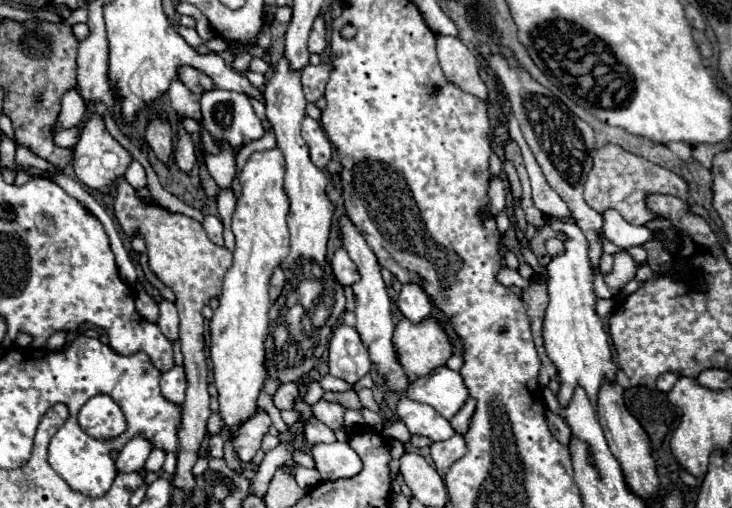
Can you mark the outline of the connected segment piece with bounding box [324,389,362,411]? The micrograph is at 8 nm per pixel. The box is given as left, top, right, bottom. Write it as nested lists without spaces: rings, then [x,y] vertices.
[[[348,389],[348,391],[342,391],[342,393],[332,393],[332,391],[328,391],[328,393],[324,393],[324,399],[326,401],[338,401],[338,403],[342,403],[346,409],[362,409],[362,403],[360,403],[360,399],[358,399],[358,393],[354,391],[354,389]]]

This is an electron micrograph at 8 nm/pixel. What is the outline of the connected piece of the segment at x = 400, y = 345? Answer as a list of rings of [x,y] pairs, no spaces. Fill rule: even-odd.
[[[428,315],[420,323],[412,323],[410,319],[402,317],[398,321],[398,325],[396,325],[396,331],[394,331],[394,345],[398,349],[400,365],[404,367],[404,371],[406,371],[406,375],[408,375],[410,381],[416,381],[422,375],[428,375],[436,367],[444,367],[446,361],[454,353],[454,347],[450,343],[450,337],[446,335],[446,331],[440,325],[440,321],[434,319],[432,315]]]

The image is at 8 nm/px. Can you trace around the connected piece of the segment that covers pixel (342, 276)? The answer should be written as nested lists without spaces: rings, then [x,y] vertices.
[[[340,247],[334,257],[332,257],[332,269],[334,269],[334,275],[336,279],[342,283],[342,285],[352,285],[360,279],[360,273],[354,265],[354,261],[350,259],[348,251],[344,247]]]

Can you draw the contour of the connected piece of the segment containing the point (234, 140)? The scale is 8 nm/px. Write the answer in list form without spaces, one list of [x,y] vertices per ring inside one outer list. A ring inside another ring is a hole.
[[[212,89],[202,93],[200,103],[204,129],[208,129],[212,137],[226,139],[234,149],[240,149],[246,141],[260,139],[264,135],[264,127],[246,95]]]

